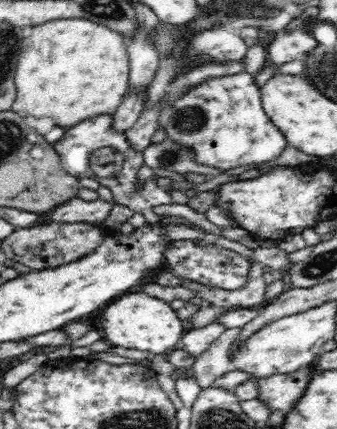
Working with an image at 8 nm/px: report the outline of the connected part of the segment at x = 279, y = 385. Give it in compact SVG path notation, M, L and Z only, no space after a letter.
M306 367L293 374L276 374L271 378L257 379L259 400L266 404L271 413L292 413L298 400L306 393L313 369Z

